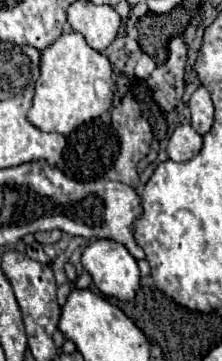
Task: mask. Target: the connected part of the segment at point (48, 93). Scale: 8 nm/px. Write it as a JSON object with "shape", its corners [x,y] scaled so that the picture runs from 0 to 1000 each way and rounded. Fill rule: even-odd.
{"shape":[[[360,91],[270,97],[243,125],[189,141],[180,219],[126,330],[189,363],[315,374],[351,346],[450,324],[495,302],[514,269],[514,186],[459,147],[423,141]]]}

